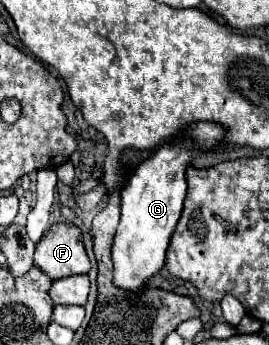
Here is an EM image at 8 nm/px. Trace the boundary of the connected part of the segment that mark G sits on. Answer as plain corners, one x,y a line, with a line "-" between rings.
164,145
148,159
144,159
126,179
122,191
122,215
112,243
114,279
112,283
128,293
140,293
148,281
158,275
166,261
170,237
180,219
182,203
186,197
184,171
194,153
186,145

